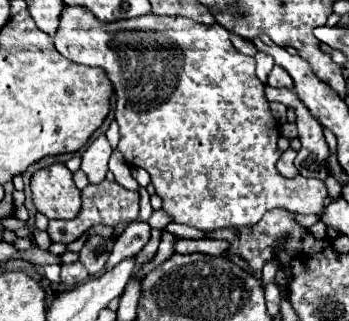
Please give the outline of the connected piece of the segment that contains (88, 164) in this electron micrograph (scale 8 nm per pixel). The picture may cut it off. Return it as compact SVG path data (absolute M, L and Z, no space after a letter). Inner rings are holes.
M100 135L82 155L82 171L88 175L90 183L100 183L108 173L108 159L112 155L110 143L104 135Z

